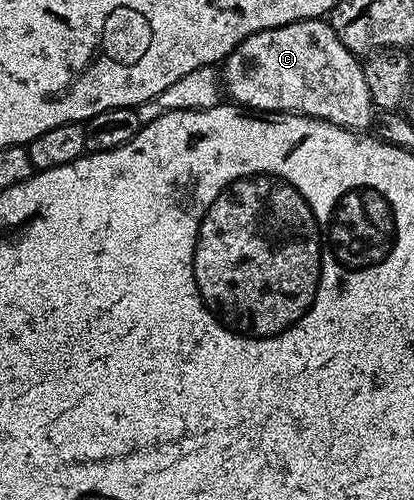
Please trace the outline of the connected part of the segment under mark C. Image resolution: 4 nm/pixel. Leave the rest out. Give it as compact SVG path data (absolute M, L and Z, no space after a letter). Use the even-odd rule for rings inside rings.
M325 19L297 20L279 28L260 30L232 49L220 68L220 80L231 101L259 114L264 112L293 112L295 116L311 116L332 122L341 128L366 130L375 123L374 99L368 90L359 57L347 50L344 42Z

